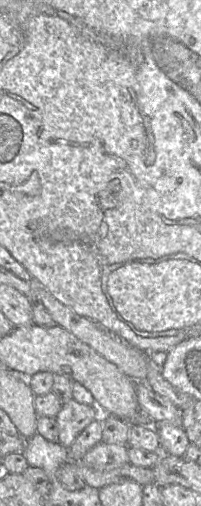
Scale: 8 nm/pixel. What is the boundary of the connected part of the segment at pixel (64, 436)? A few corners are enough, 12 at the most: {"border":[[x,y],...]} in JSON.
{"border":[[74,399],[55,417],[58,444],[68,449],[91,422],[101,419],[96,405]]}

